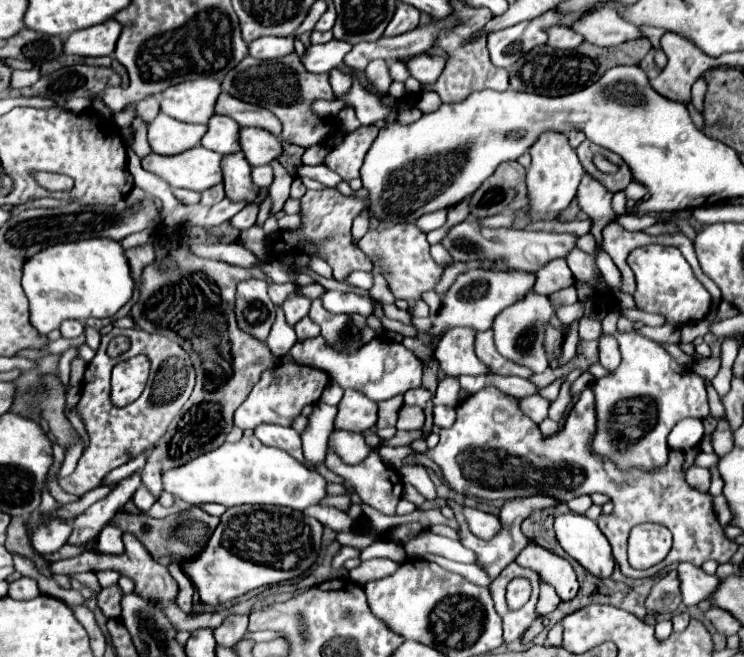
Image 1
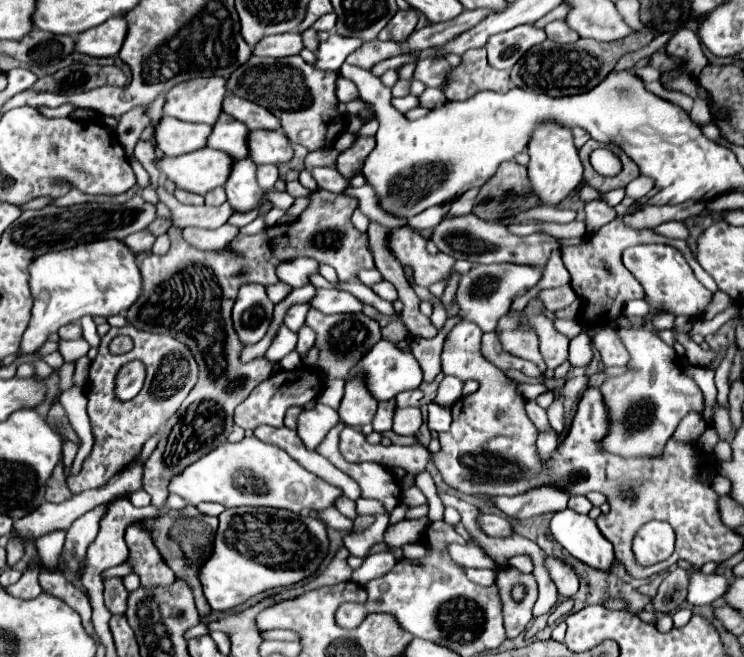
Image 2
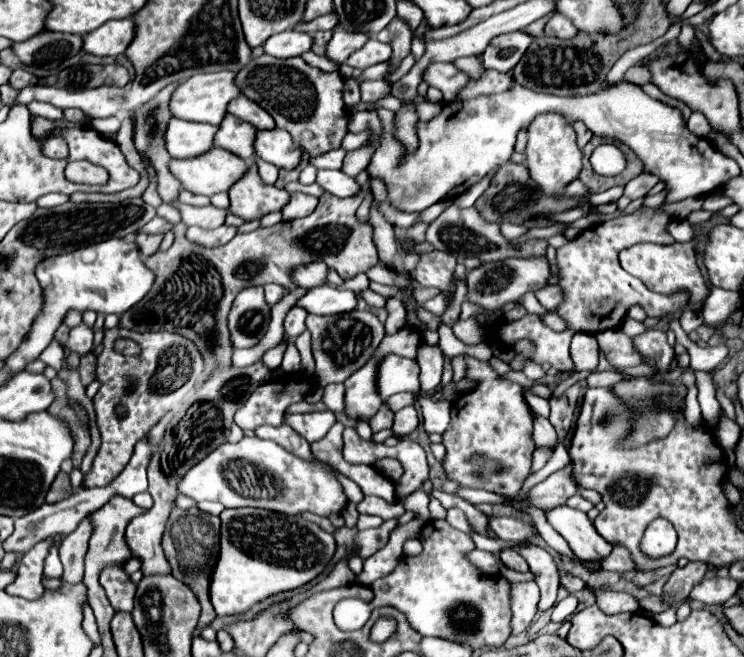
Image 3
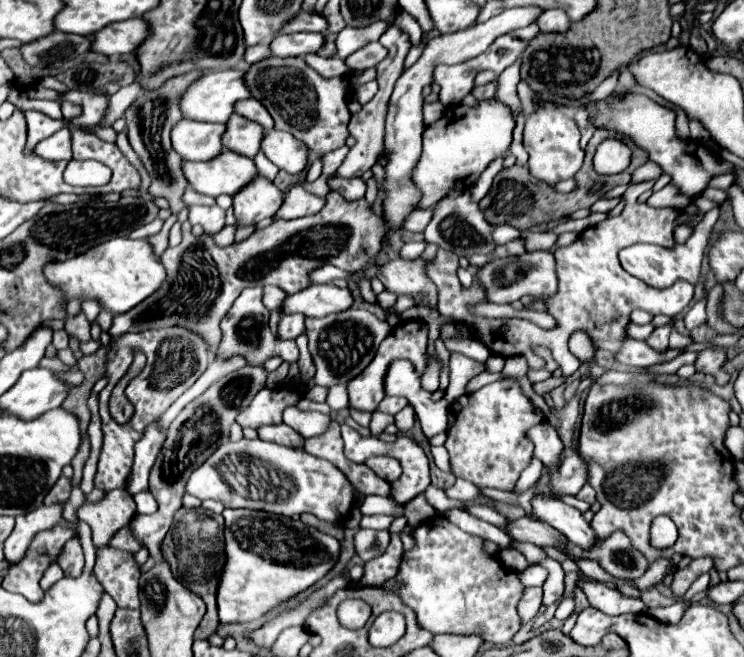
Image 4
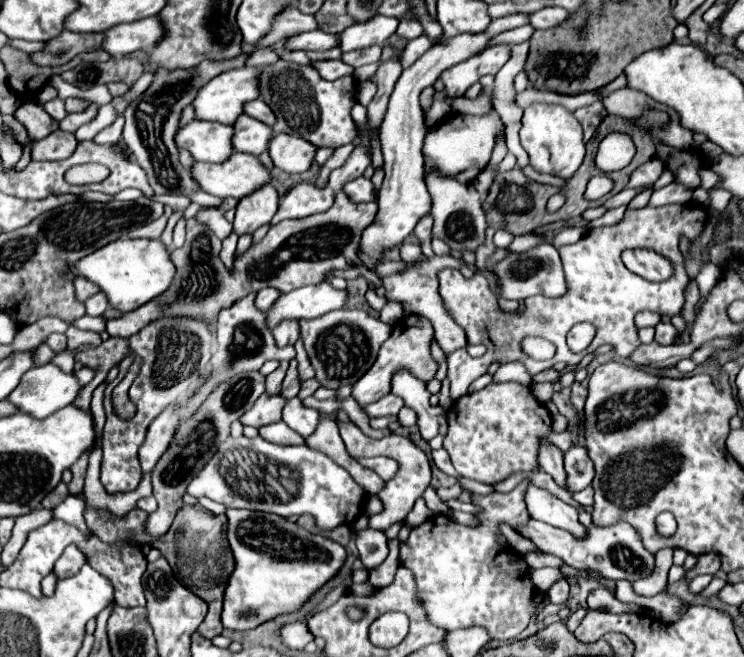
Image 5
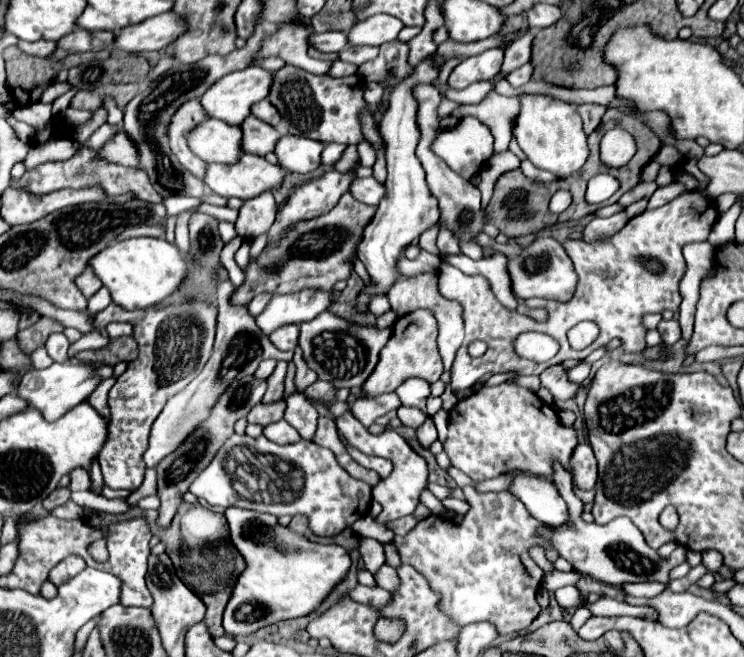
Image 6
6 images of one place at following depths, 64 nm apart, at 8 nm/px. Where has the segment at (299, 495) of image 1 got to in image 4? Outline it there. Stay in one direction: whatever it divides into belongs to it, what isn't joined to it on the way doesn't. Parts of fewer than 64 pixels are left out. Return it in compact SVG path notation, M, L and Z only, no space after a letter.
M260 438L224 442L192 472L186 482L186 492L200 500L218 500L226 508L252 508L276 512L280 516L300 516L302 512L310 512L328 522L344 522L354 506L352 484L338 468L334 468L334 464L310 456L306 450L284 448Z

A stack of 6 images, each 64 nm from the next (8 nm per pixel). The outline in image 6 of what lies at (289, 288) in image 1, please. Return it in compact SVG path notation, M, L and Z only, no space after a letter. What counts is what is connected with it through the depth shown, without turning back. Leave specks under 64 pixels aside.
M258 294L258 296L254 296L252 302L250 302L250 310L252 310L252 314L258 316L258 314L268 306L270 298L272 298L272 294Z

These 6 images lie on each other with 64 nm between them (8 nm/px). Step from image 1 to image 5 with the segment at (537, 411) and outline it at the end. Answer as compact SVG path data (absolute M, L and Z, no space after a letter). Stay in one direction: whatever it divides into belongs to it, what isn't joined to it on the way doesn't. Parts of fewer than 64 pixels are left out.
M542 438L540 440L540 452L538 452L538 464L544 472L548 472L556 484L564 486L564 480L566 480L566 472L564 472L564 464L562 464L562 456L564 452L552 444L550 440Z

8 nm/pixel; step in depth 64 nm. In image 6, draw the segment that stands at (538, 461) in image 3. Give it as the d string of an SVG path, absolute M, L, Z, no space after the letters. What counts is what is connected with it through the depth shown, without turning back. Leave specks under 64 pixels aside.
M465 486L462 488L465 499L470 504L470 512L464 516L460 524L450 522L444 516L428 516L426 520L418 522L406 536L396 536L394 546L398 548L398 554L402 562L414 566L420 574L424 574L426 582L430 584L432 592L438 594L438 610L450 618L458 626L468 626L474 622L490 622L496 626L500 636L512 636L516 632L522 632L530 626L530 622L538 616L540 606L536 602L536 592L540 588L540 578L544 570L536 566L536 562L528 556L528 546L538 544L546 548L548 560L554 562L558 556L548 548L546 540L540 540L536 536L538 520L534 520L524 504L508 491L486 492L480 494L474 488Z

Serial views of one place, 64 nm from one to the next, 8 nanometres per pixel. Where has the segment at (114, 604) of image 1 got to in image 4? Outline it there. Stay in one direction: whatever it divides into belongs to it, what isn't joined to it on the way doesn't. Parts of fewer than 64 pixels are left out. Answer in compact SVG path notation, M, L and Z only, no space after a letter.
M96 554L94 574L118 608L138 608L138 572L132 554Z

